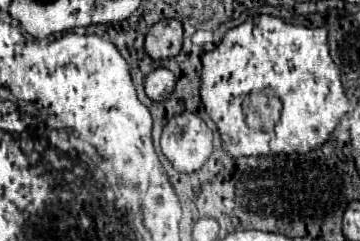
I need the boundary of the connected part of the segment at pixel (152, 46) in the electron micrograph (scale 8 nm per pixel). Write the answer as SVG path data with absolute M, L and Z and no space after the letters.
M175 18L157 22L145 38L145 52L153 60L177 56L181 52L181 46L183 46L183 26Z

